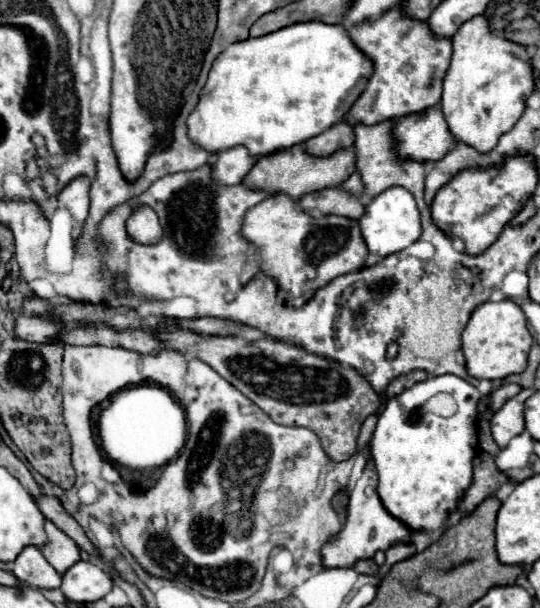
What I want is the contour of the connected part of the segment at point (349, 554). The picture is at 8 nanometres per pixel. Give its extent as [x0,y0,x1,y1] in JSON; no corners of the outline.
[323,456,413,568]

